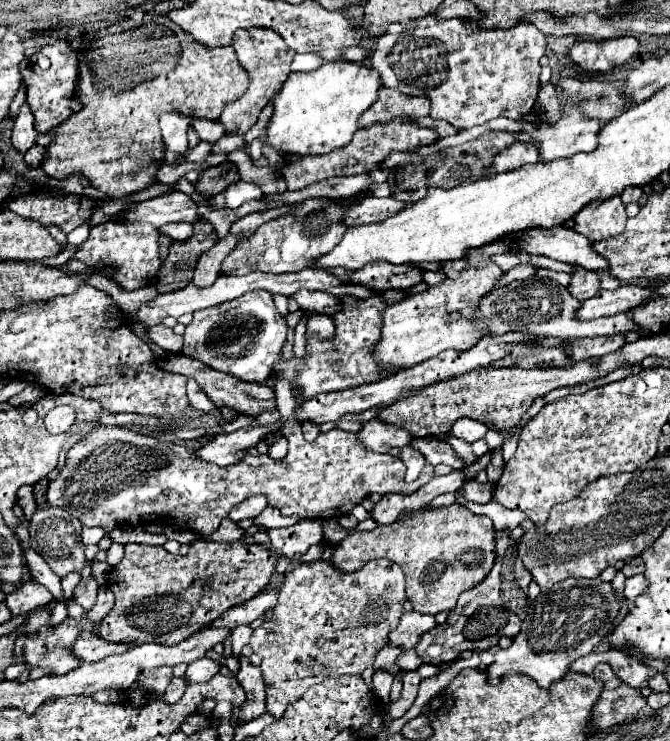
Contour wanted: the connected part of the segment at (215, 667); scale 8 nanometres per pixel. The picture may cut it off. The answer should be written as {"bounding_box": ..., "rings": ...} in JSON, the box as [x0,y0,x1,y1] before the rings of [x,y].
{"bounding_box":[186,657,220,683],"rings":[[[206,657],[206,659],[198,659],[198,663],[190,663],[188,671],[186,671],[186,681],[188,683],[206,683],[212,679],[212,675],[216,675],[220,671],[220,665]]]}

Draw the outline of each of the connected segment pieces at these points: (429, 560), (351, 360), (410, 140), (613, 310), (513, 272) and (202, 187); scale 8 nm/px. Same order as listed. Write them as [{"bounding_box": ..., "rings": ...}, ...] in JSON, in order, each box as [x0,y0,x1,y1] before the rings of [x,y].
[{"bounding_box":[332,505,494,615],"rings":[[[450,505],[450,507],[438,507],[438,509],[424,509],[416,511],[412,519],[408,521],[396,521],[390,525],[378,525],[374,531],[356,531],[348,535],[344,541],[336,545],[336,551],[332,555],[332,561],[338,569],[350,571],[356,567],[362,567],[365,562],[377,557],[388,557],[394,563],[398,563],[406,575],[406,597],[412,603],[414,611],[422,611],[428,615],[436,615],[440,611],[452,611],[456,607],[458,595],[476,587],[486,579],[494,565],[494,527],[488,517],[474,515],[464,505]]]},{"bounding_box":[274,297,386,399],"rings":[[[342,297],[342,311],[334,315],[336,323],[336,335],[334,341],[318,341],[308,339],[306,345],[306,359],[304,361],[282,361],[274,363],[274,371],[282,371],[284,377],[288,377],[294,387],[300,385],[306,399],[316,397],[318,393],[330,393],[330,391],[342,391],[350,387],[358,387],[364,383],[378,381],[384,375],[378,375],[378,367],[370,355],[370,349],[378,341],[380,335],[380,315],[386,309],[386,305],[380,299],[354,299],[354,297]]]},{"bounding_box":[282,119,438,189],"rings":[[[392,119],[390,123],[376,123],[372,127],[358,129],[354,133],[354,139],[346,147],[338,147],[326,155],[310,155],[310,157],[306,155],[296,163],[286,163],[282,169],[282,177],[286,179],[288,189],[302,189],[302,187],[312,185],[322,179],[340,177],[340,175],[356,175],[356,173],[376,169],[390,151],[410,151],[418,145],[430,145],[436,139],[438,137],[432,129],[418,127],[418,125],[410,123],[408,119]]]},{"bounding_box":[578,285,654,319],"rings":[[[620,285],[616,291],[600,289],[594,297],[582,303],[578,311],[578,319],[598,319],[618,313],[628,313],[634,307],[642,305],[650,295],[654,295],[654,287],[638,287],[638,285]]]},{"bounding_box":[497,265,537,287],"rings":[[[518,265],[506,272],[505,275],[497,281],[497,287],[503,287],[510,284],[512,281],[528,279],[533,277],[537,268],[531,265]]]},{"bounding_box":[196,161,240,195],"rings":[[[226,161],[226,163],[220,163],[216,167],[208,167],[198,183],[196,183],[196,189],[202,193],[202,195],[214,195],[214,193],[222,193],[226,191],[228,185],[236,183],[240,179],[238,175],[238,169],[234,163]]]}]

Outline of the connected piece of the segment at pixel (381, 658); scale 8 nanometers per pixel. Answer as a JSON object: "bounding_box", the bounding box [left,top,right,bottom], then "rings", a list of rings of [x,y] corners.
{"bounding_box":[374,645,402,671],"rings":[[[386,645],[374,659],[374,669],[384,669],[384,671],[390,671],[396,663],[396,657],[400,655],[402,651],[398,651],[398,647],[390,647]]]}

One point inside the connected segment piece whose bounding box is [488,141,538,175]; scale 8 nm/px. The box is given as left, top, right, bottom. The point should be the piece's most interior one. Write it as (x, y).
(518, 154)

